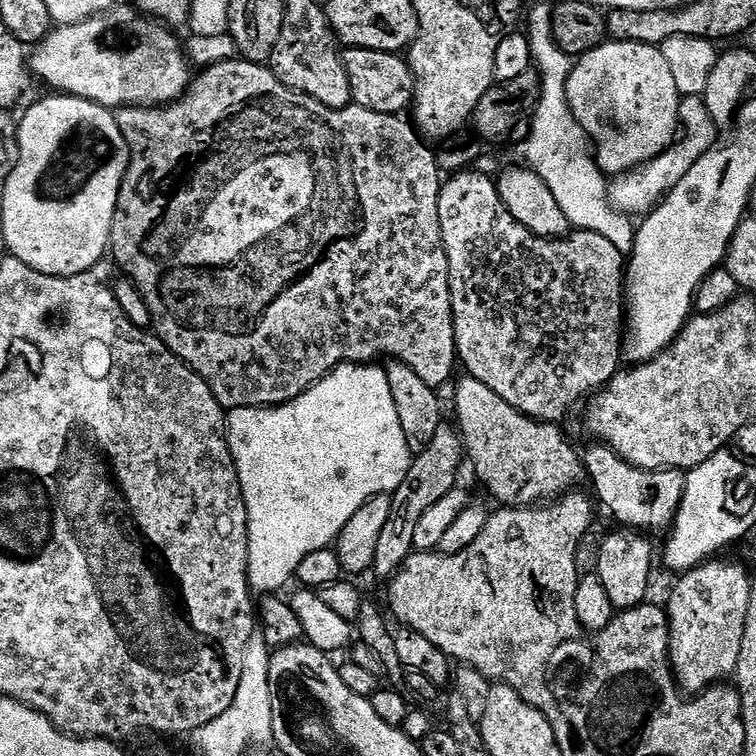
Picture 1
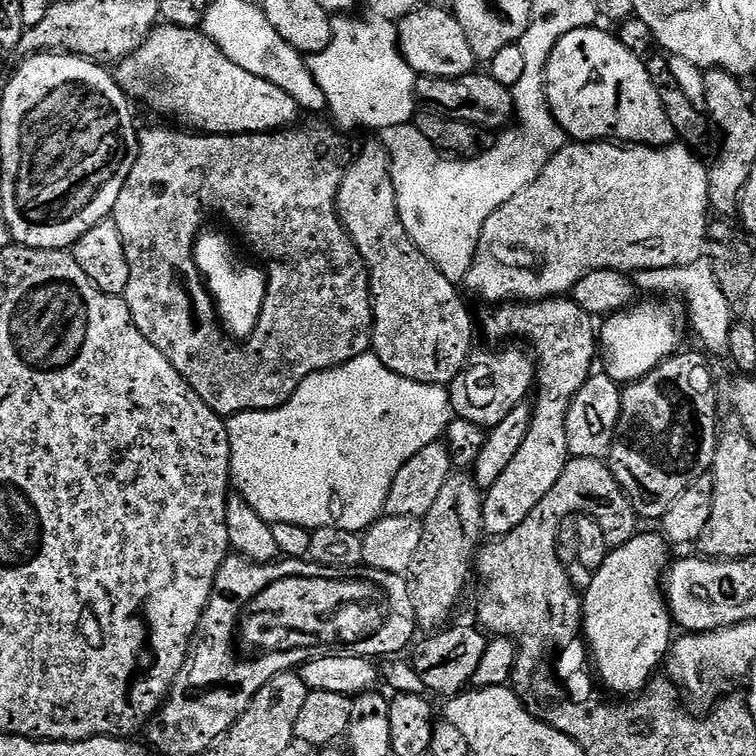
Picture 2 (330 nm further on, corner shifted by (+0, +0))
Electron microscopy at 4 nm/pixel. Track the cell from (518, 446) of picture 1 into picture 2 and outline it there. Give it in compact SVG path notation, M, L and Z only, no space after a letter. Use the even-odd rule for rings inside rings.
M372 138L368 140L360 148L360 153L353 158L344 169L344 177L340 183L340 190L336 200L336 208L340 213L340 220L344 223L344 228L348 232L348 237L356 244L356 249L360 251L360 256L364 260L364 265L368 267L370 273L370 283L372 285L372 346L371 351L378 359L385 364L394 374L398 374L402 378L410 378L414 382L422 382L423 384L438 384L441 386L450 386L454 382L454 378L462 375L465 368L470 363L470 357L474 351L472 345L472 316L468 313L468 308L464 305L464 300L460 297L457 281L446 278L446 274L442 274L442 270L438 270L438 266L434 266L434 262L430 262L430 258L426 258L426 254L422 254L422 250L416 243L408 237L408 232L402 226L402 218L398 214L398 198L394 190L394 182L392 181L392 163L388 157L388 151L384 149L384 145L379 139Z

